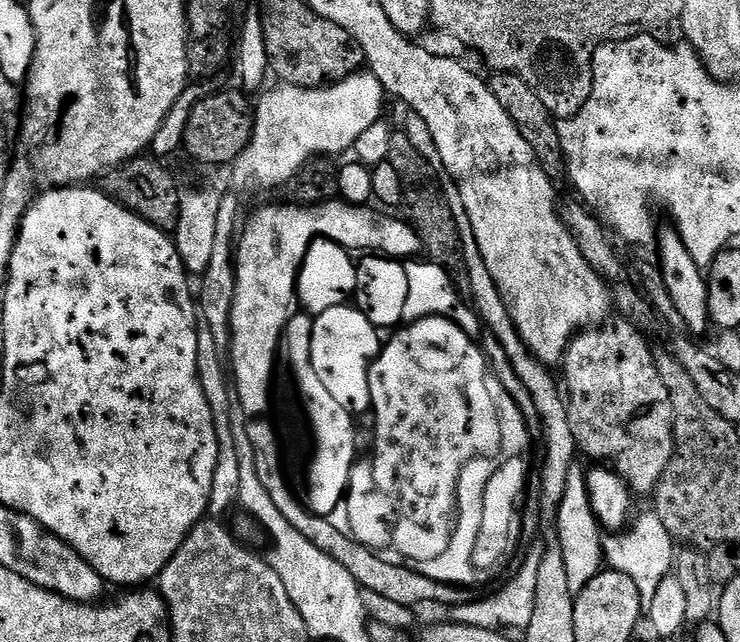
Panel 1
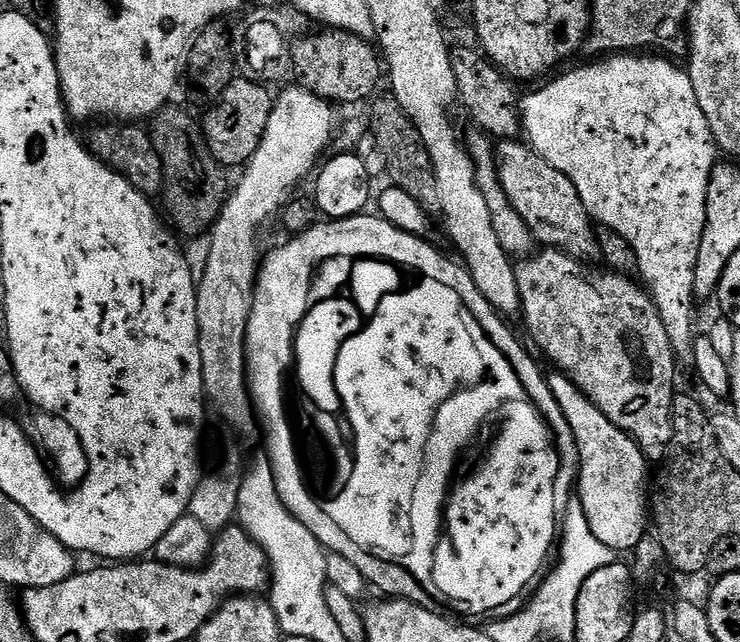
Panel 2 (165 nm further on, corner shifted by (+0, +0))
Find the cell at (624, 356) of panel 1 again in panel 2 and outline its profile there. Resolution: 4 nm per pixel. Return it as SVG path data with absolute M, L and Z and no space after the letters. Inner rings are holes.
M555 248L538 252L515 265L520 312L533 342L610 422L636 441L649 461L663 461L672 447L672 383L676 380L678 357L652 297L627 275L611 270L599 272L596 266L572 260Z

